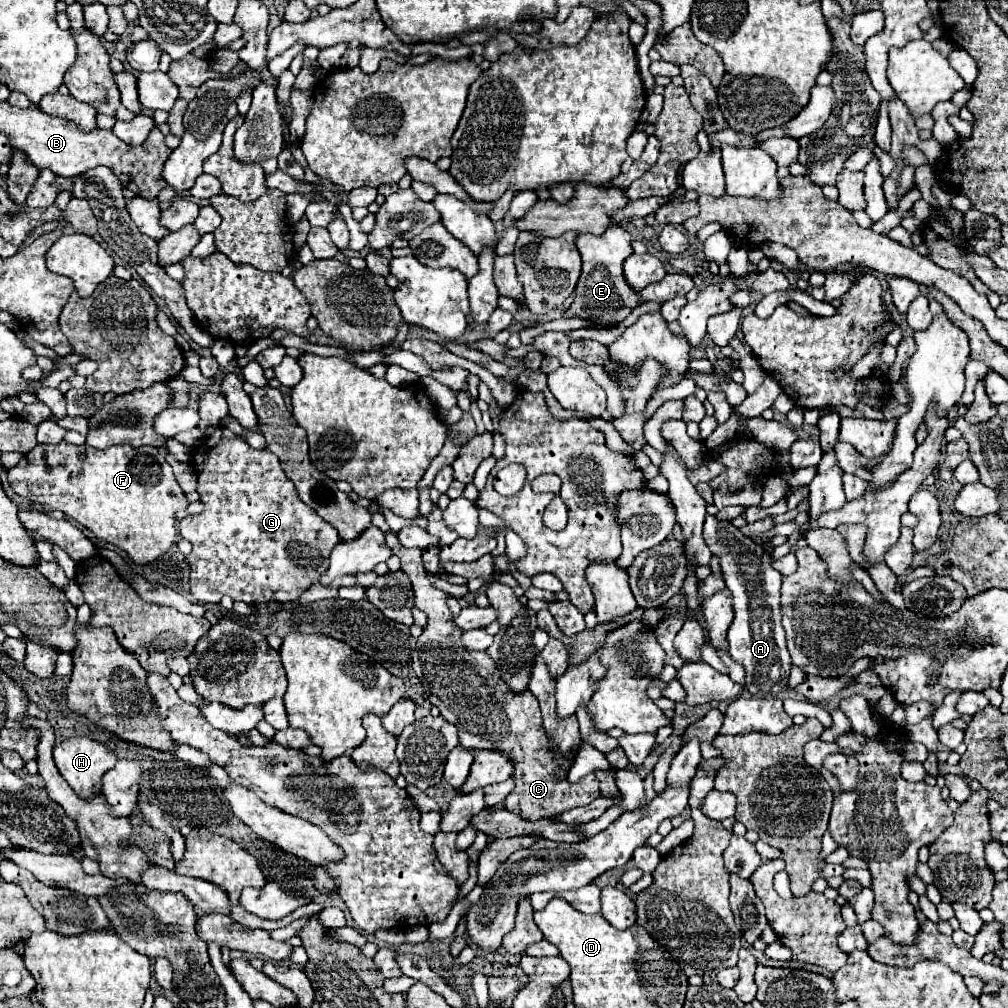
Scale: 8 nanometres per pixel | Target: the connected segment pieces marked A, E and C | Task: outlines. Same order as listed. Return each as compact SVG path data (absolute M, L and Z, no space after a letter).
M715 517L705 519L703 537L719 557L725 585L733 593L735 619L729 627L729 655L733 661L741 663L747 671L745 689L751 695L777 695L787 687L787 677L791 671L791 657L785 645L785 633L779 615L779 589L781 573L771 567L771 557L759 545L751 545L737 527L729 521L719 521Z
M611 223L607 227L607 231L599 237L591 235L591 233L581 233L575 237L575 245L583 257L583 273L579 277L579 283L577 283L577 289L575 289L575 301L571 305L571 315L573 317L581 317L581 319L591 319L591 321L597 321L597 325L615 325L619 321L623 321L631 311L633 307L637 307L637 301L639 301L639 293L635 293L625 277L623 277L623 261L633 253L631 245L631 235L617 223Z
M395 533L387 535L387 545L401 559L401 571L405 571L413 583L415 607L425 611L429 617L427 627L417 639L411 661L419 671L435 669L435 707L449 723L459 729L459 741L465 749L499 751L513 761L515 789L505 799L505 809L515 811L527 821L539 821L541 817L555 817L569 809L589 805L593 799L597 799L599 781L595 773L585 775L579 779L579 783L569 783L567 775L563 781L555 775L557 769L571 769L573 759L555 755L557 747L549 741L549 735L543 729L535 695L529 689L521 693L511 691L499 677L499 669L487 651L473 651L463 645L463 629L453 623L453 615L447 607L447 595L429 583L421 561L421 551L399 545Z

